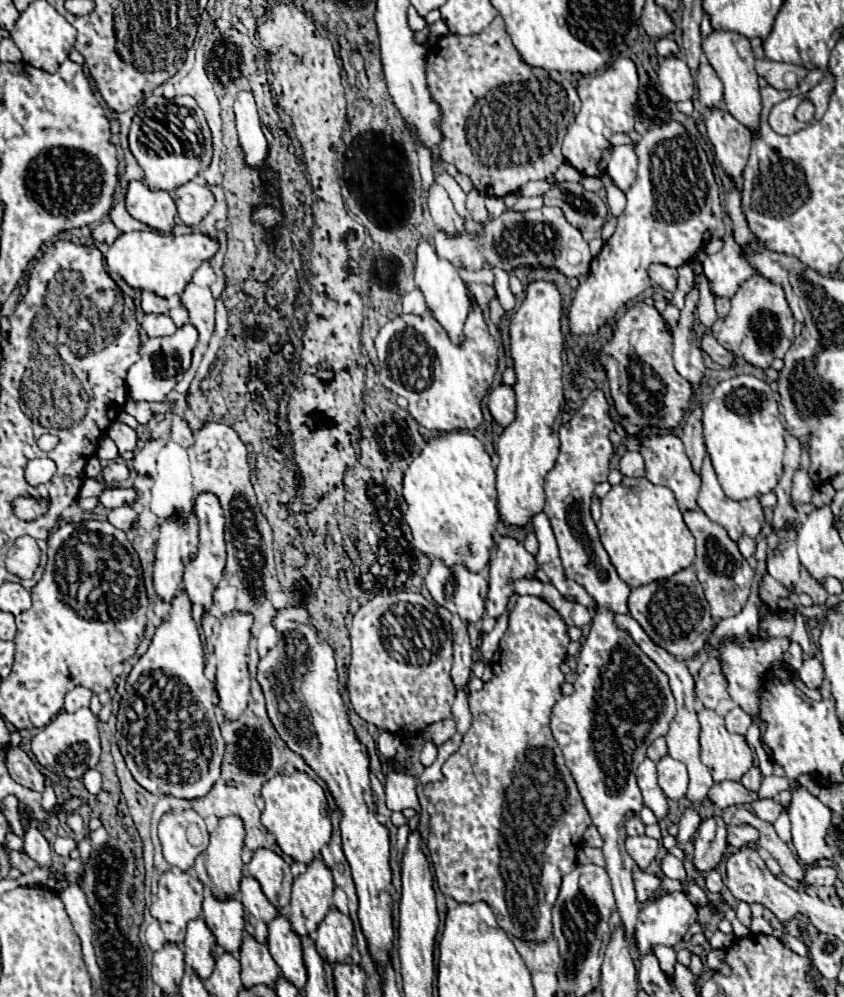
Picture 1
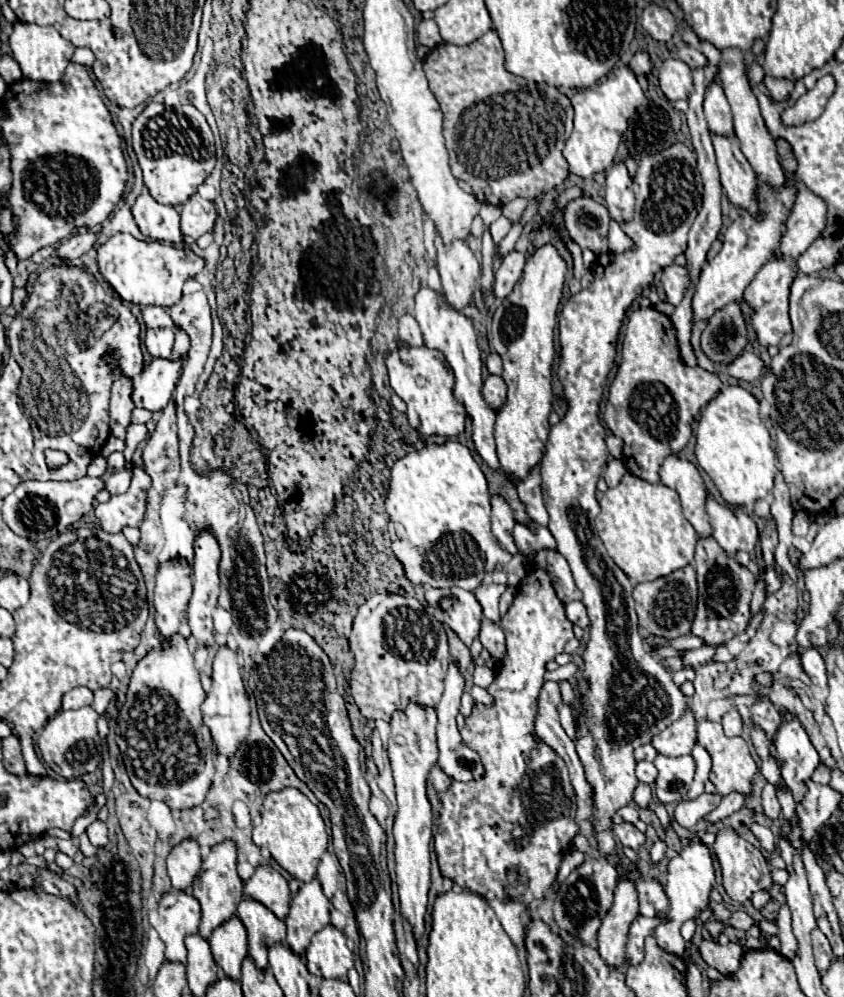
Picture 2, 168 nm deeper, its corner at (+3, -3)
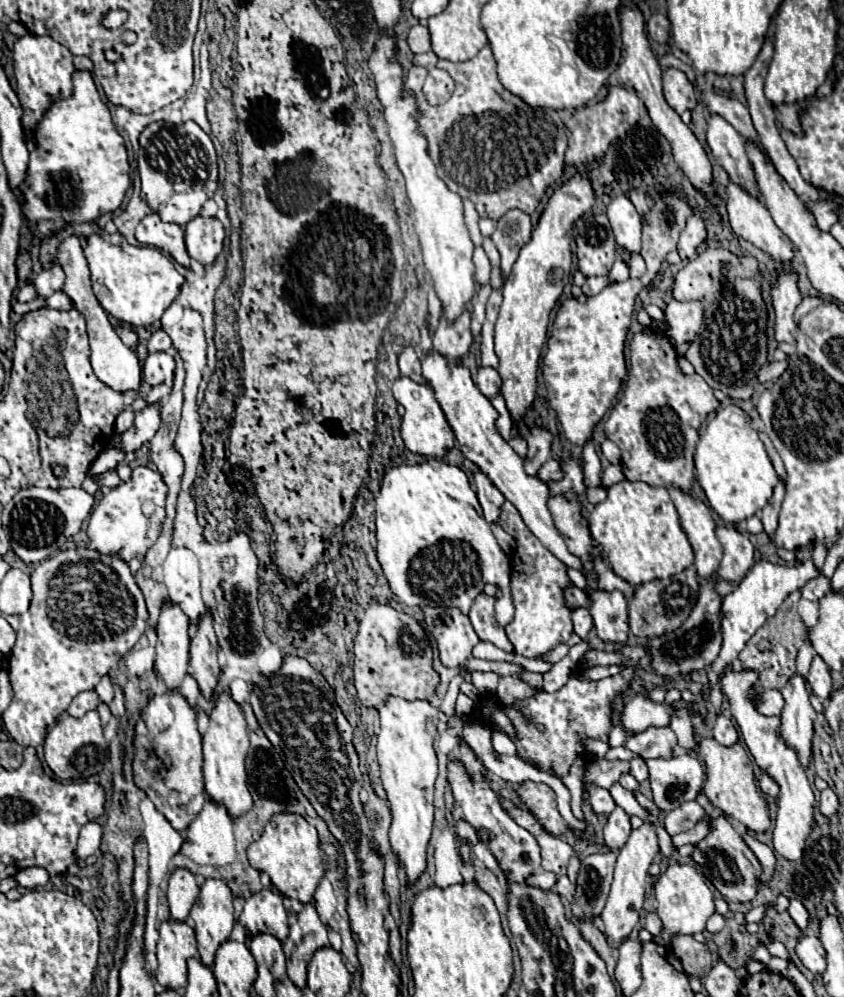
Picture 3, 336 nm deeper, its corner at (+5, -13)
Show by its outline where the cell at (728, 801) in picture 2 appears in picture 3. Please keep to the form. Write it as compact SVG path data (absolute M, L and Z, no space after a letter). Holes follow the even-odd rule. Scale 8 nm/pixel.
M701 820L695 828L691 828L691 830L685 830L685 832L681 832L681 834L675 834L671 840L673 840L673 846L675 848L679 848L679 846L683 846L683 844L695 844L695 842L699 842L701 838L705 838L705 820Z

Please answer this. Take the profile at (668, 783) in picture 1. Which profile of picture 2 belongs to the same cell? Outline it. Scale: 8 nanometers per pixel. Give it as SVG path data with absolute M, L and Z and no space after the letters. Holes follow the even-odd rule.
M657 756L655 768L659 770L657 782L655 782L655 794L663 804L675 804L681 802L693 782L695 774L695 762L691 756L679 756L679 758L667 758Z

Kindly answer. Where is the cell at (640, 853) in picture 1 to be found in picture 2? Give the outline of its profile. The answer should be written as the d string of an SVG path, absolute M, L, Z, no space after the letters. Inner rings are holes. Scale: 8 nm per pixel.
M627 822L615 824L615 834L617 834L617 840L631 850L639 850L645 844L645 834L639 832L633 824L627 824Z

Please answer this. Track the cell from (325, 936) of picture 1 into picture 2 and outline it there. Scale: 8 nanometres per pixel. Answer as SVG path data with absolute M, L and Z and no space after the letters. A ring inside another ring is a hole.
M333 924L325 926L311 938L305 958L309 972L323 978L343 978L353 966L353 954L347 948L345 934Z

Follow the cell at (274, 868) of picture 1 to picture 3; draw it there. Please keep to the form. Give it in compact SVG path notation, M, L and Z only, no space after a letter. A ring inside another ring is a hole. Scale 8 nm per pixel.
M261 890L247 898L239 922L243 924L247 936L271 934L279 942L283 942L289 936L283 898L273 890Z

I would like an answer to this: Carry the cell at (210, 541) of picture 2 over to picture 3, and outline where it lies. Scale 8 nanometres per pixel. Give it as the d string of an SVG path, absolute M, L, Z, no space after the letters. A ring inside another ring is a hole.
M209 614L201 616L201 622L197 624L197 634L191 640L191 660L189 660L189 674L197 680L199 690L205 698L211 698L217 680L219 680L219 662L217 662L217 636L213 630L213 618Z

